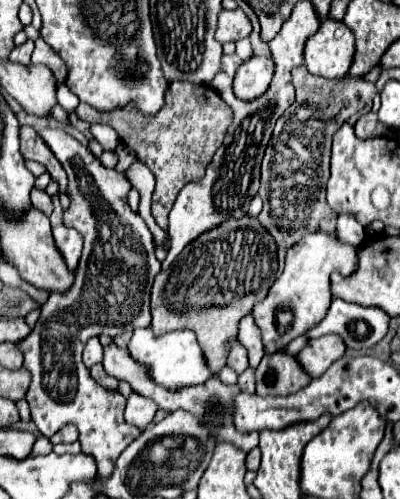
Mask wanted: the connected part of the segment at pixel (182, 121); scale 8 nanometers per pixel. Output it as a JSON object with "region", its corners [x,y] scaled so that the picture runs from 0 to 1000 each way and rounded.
{"region":[[[435,162],[415,182],[415,210],[380,234],[355,230],[330,206],[280,218],[280,226],[250,226],[225,210],[200,206],[190,230],[220,246],[265,246],[290,259],[300,279],[345,307],[345,315],[390,351],[390,379],[380,395],[380,431],[390,447],[415,459],[420,427],[435,411],[445,383],[475,367],[495,363],[530,323],[530,307],[560,283],[560,267],[580,246],[580,218],[560,210],[560,198],[525,170],[480,170],[470,162]]]}

